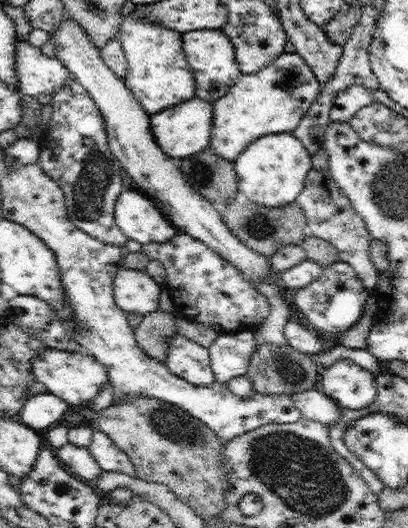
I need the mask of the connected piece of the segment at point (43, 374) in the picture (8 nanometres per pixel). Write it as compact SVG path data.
M45 349L32 360L32 375L43 383L48 392L62 398L70 405L92 403L93 399L109 381L104 365L85 352L69 352L62 349Z

